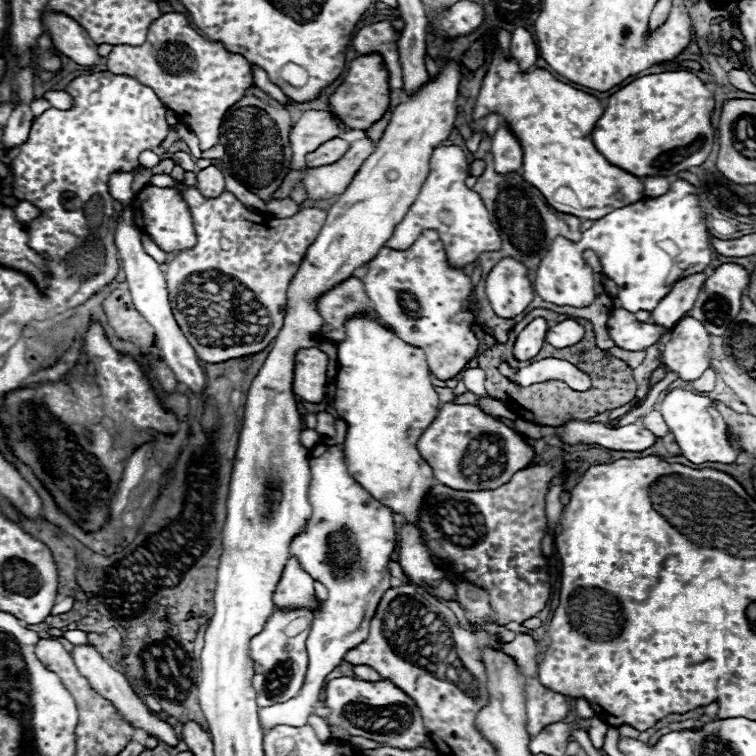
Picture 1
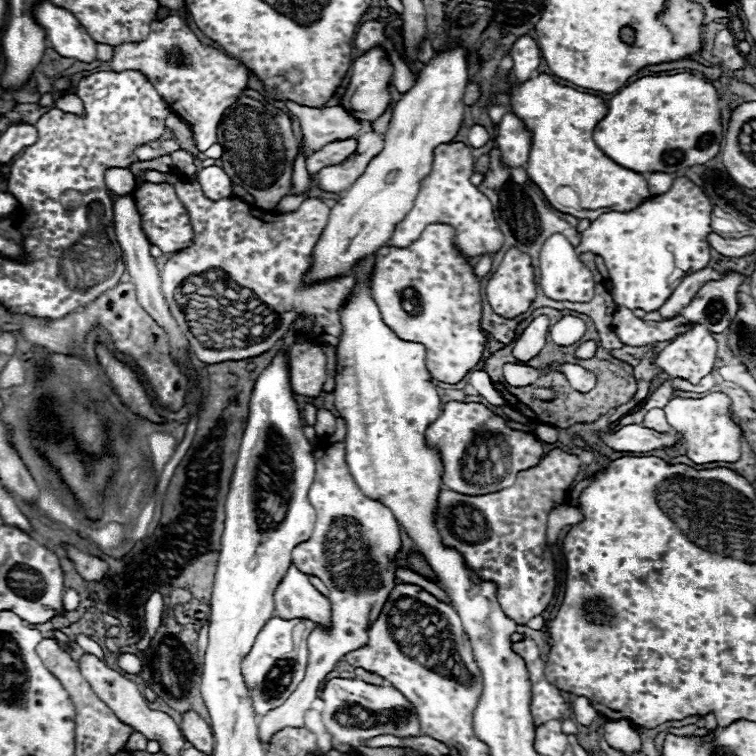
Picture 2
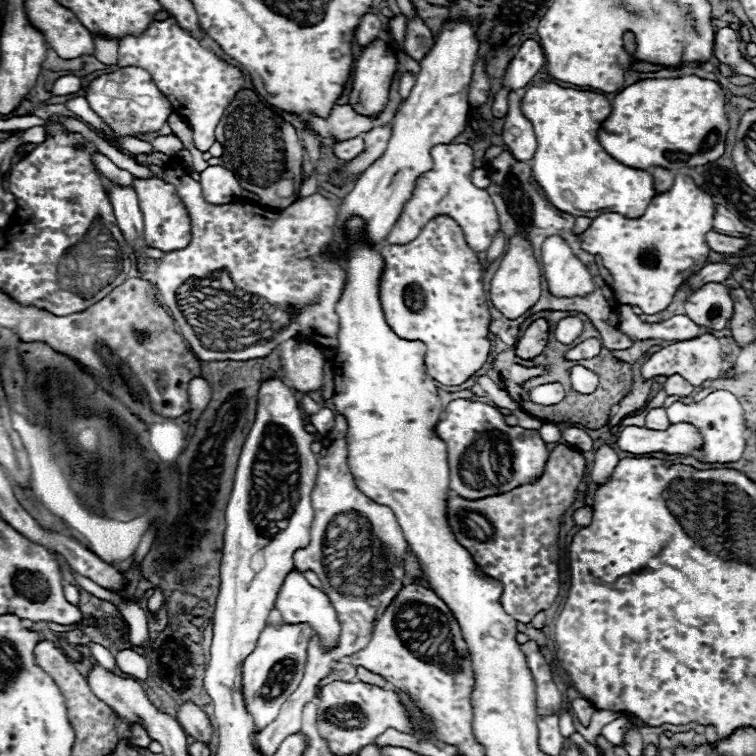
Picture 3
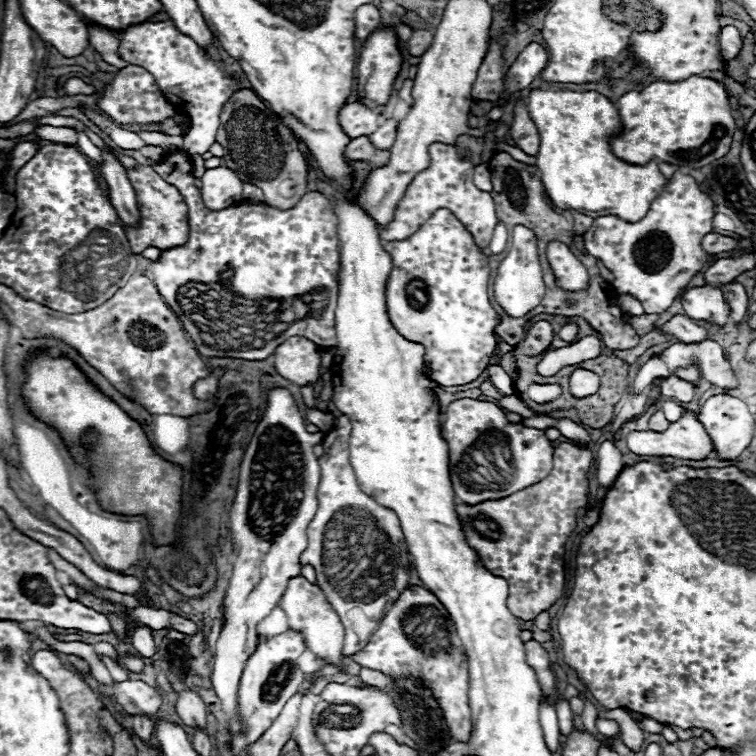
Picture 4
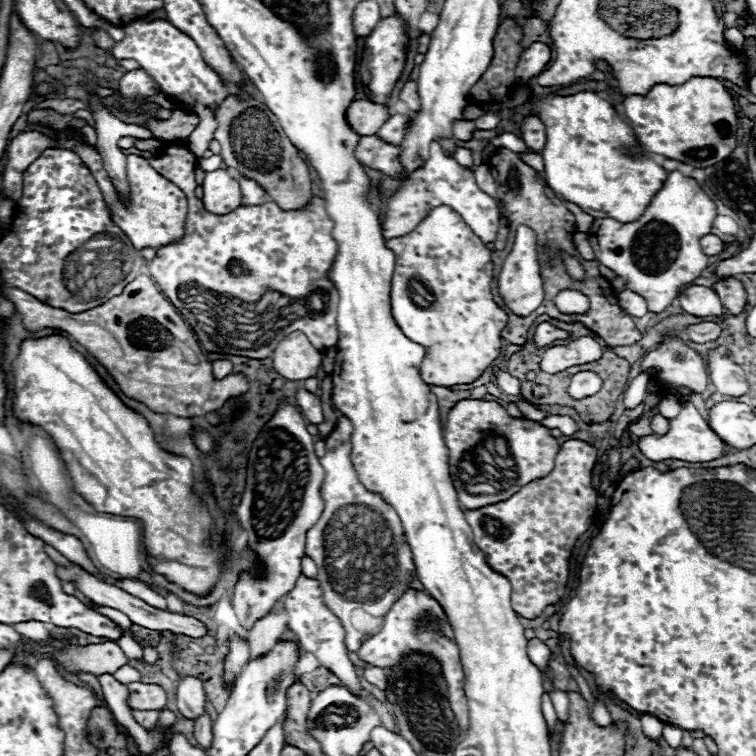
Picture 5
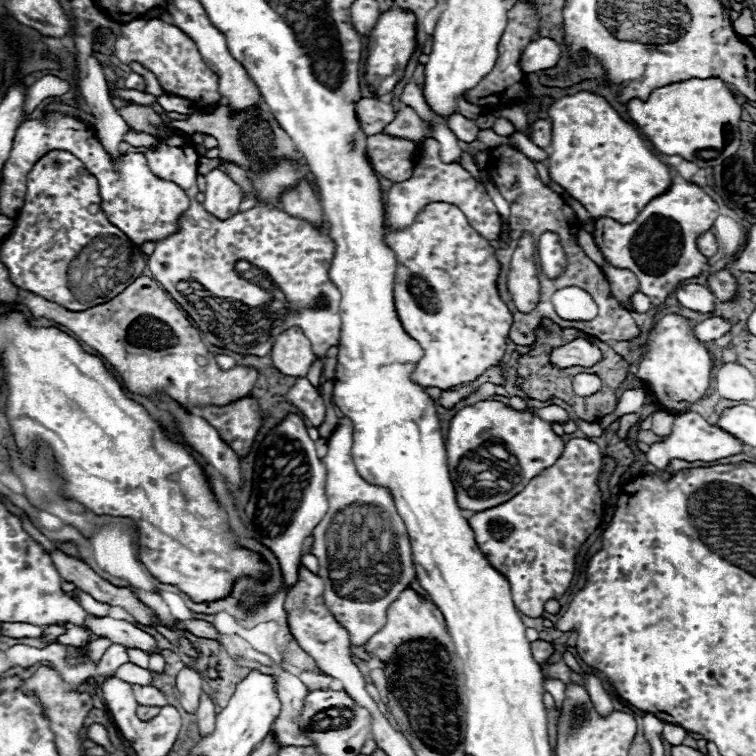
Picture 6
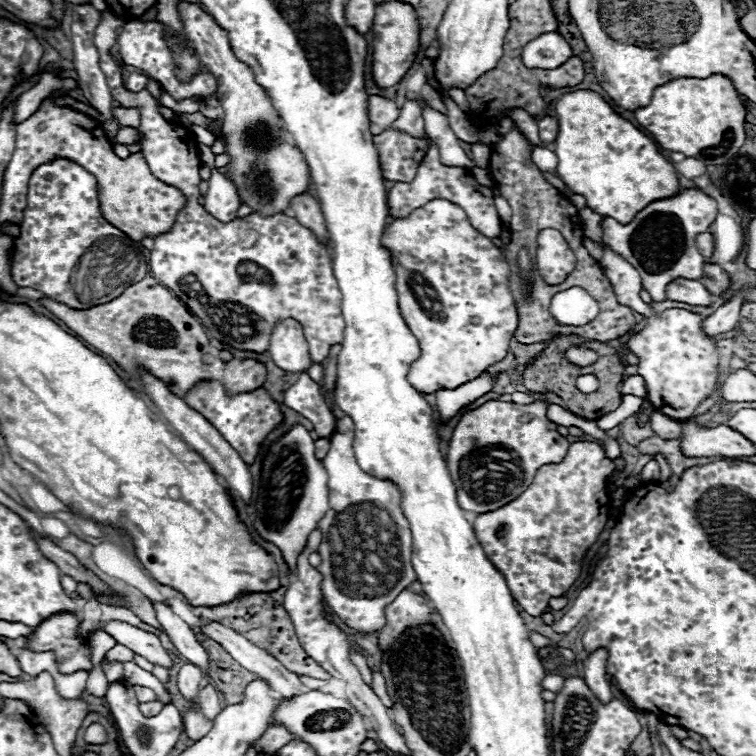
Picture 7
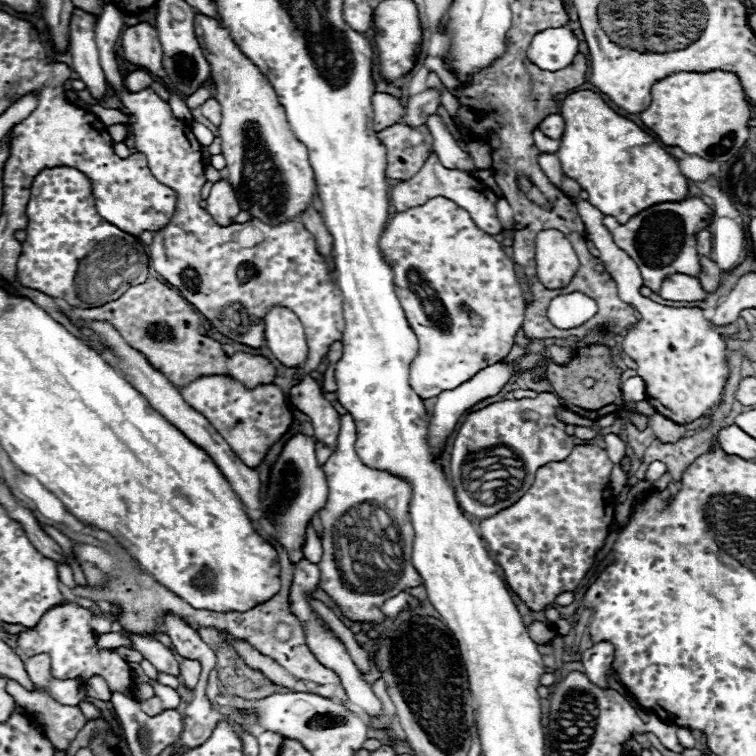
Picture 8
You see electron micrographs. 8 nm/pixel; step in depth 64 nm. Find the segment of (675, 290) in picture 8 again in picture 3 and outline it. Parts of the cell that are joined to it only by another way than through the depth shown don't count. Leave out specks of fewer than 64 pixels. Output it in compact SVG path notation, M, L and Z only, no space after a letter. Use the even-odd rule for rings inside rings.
M704 284L694 290L684 302L686 316L698 326L712 330L724 330L732 318L734 302L730 298L730 288L724 284Z

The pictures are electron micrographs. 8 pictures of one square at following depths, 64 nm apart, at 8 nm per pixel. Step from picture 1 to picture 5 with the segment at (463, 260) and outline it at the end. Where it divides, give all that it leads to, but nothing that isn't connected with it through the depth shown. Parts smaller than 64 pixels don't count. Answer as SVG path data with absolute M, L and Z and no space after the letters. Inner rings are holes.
M436 140L430 144L430 156L426 164L414 170L410 178L400 186L400 190L388 200L388 210L382 222L384 238L396 238L396 236L408 234L432 208L442 206L442 204L452 206L482 242L488 244L496 240L498 226L500 226L500 214L498 214L494 198L478 188L472 170L466 170L454 158L444 156L442 146Z

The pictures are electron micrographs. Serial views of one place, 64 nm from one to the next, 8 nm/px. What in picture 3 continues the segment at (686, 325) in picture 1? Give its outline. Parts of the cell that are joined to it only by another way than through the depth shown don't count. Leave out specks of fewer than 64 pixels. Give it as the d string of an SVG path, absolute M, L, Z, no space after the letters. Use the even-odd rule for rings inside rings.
M702 334L698 338L692 340L682 340L682 342L674 342L666 348L662 348L660 352L652 354L648 358L648 362L642 366L640 370L644 380L652 380L654 376L672 376L672 374L680 374L684 376L692 386L702 384L704 380L716 380L724 376L724 368L722 368L722 350L720 350L720 342L712 336L712 334Z

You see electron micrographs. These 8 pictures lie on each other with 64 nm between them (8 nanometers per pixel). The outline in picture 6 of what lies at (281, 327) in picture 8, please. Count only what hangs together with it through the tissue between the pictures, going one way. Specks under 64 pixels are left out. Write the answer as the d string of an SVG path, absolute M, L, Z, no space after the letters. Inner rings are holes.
M288 328L284 330L278 338L276 344L272 346L272 362L274 366L286 374L286 376L306 376L308 368L314 360L318 360L310 348L308 338L300 328Z

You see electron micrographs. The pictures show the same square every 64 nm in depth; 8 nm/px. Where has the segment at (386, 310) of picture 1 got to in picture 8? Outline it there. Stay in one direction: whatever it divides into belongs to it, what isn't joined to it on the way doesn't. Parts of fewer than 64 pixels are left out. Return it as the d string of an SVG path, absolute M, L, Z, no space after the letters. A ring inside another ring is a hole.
M432 198L422 206L394 214L380 238L380 252L394 272L394 290L404 308L406 320L414 330L420 346L410 364L410 386L426 398L434 398L448 388L458 388L488 364L496 364L508 356L514 346L516 332L524 322L524 288L514 270L514 262L506 256L500 242L492 234L482 232L470 214L448 198Z

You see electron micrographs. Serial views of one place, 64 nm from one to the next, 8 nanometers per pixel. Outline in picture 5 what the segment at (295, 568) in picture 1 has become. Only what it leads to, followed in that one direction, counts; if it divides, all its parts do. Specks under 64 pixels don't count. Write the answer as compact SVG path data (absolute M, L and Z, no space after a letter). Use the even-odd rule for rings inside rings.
M300 574L300 578L296 580L294 590L290 590L284 598L282 598L284 610L288 612L288 628L298 636L298 642L302 644L302 648L310 654L316 656L316 660L320 662L322 668L328 668L330 672L334 672L340 682L344 686L348 686L352 692L356 692L356 696L362 696L362 686L360 686L360 678L356 674L354 664L348 658L348 650L346 650L346 632L344 626L340 624L340 620L330 612L330 608L324 604L322 600L322 588L320 582L316 578L308 578L304 574Z

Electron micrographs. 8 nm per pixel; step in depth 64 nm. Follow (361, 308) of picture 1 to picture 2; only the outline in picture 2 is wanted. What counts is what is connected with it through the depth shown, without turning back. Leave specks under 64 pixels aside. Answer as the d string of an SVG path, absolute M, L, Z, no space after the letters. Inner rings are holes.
M176 170L170 174L176 176L176 182L174 182L176 194L190 214L192 228L194 228L194 244L180 250L180 252L166 256L166 262L160 270L164 296L172 302L174 290L190 274L202 274L202 272L220 268L220 270L228 272L230 278L238 286L250 288L268 308L272 308L280 314L280 328L264 342L256 342L246 348L212 350L212 348L204 348L194 338L182 312L172 312L174 320L178 322L180 330L184 332L184 336L186 336L186 340L198 360L202 360L206 364L218 364L218 362L226 362L226 360L246 360L252 356L260 356L260 354L268 352L270 348L274 348L274 344L288 330L288 324L298 314L314 314L314 334L318 338L320 336L328 336L328 338L340 336L342 326L340 326L338 308L346 302L346 298L354 286L354 278L352 276L338 276L338 278L314 282L314 284L302 282L304 274L312 266L314 246L320 240L320 236L328 224L330 206L326 206L318 198L308 198L300 204L298 210L278 214L278 212L250 206L240 198L228 198L228 202L212 202L202 194L202 188L198 182L180 180L182 176L178 176Z

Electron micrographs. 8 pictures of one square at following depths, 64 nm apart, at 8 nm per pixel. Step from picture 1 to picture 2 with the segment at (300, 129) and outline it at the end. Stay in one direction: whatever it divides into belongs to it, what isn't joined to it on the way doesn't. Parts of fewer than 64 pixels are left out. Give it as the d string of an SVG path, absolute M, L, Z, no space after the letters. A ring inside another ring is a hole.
M290 101L284 104L300 120L306 150L318 150L320 146L330 144L332 140L352 138L366 126L342 106L318 110L318 108L308 108ZM298 154L298 158L296 158L296 162L294 162L294 194L298 194L298 192L302 192L302 190L306 190L308 188L308 170L306 170L306 166L304 166L304 158L306 156L302 156L302 154Z

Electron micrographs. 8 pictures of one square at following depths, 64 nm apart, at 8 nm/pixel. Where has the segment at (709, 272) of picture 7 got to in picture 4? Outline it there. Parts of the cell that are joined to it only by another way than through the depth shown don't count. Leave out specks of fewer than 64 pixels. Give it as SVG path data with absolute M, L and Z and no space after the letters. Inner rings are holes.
M728 282L728 284L720 284L720 290L724 292L724 298L728 300L730 318L734 322L740 322L748 310L748 294L744 286L740 282Z

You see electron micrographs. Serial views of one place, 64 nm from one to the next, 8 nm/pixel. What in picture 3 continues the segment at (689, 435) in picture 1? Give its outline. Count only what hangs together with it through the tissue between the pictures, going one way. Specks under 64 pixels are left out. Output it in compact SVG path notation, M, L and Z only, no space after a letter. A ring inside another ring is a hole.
M718 390L718 392L708 394L704 400L688 404L688 406L676 402L666 408L666 414L672 424L690 422L700 430L700 434L704 438L704 448L702 448L698 460L702 460L702 462L736 462L736 460L740 460L740 456L746 448L748 426L746 426L744 410L732 392Z

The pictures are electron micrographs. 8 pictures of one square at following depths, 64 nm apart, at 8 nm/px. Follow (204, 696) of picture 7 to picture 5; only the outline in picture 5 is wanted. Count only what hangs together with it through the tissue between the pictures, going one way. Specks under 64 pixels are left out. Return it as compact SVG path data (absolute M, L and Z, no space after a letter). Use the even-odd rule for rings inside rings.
M204 710L204 714L194 722L196 728L194 728L194 738L198 740L198 744L202 748L208 748L210 742L212 742L212 718L208 714L208 710Z

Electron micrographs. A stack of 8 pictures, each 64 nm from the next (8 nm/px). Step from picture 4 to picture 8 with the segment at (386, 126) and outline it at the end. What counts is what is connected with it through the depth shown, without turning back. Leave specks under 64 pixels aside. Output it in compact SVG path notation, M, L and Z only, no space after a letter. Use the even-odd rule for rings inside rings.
M428 88L420 94L410 96L410 100L406 104L406 116L402 118L402 122L408 126L426 124L428 116L436 114L436 110L440 106L440 96L442 96L442 92L436 88Z

